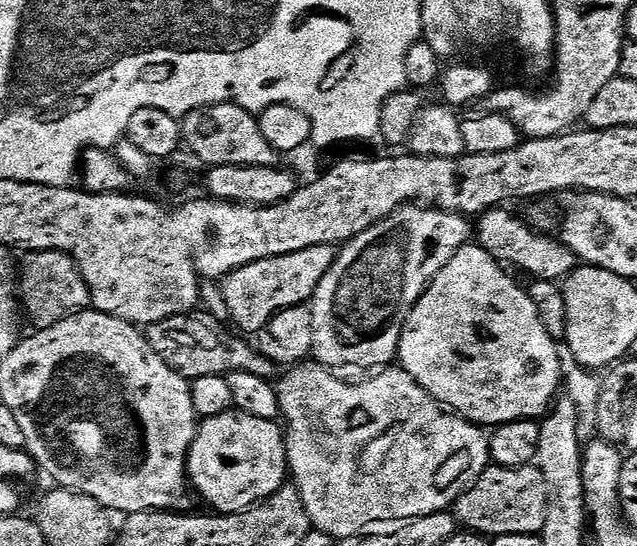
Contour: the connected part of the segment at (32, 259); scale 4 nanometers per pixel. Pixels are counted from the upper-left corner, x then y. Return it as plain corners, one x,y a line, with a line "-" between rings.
56,250
25,251
16,268
16,294
23,315
33,329
49,328
68,316
83,312
92,303
92,295
71,256

